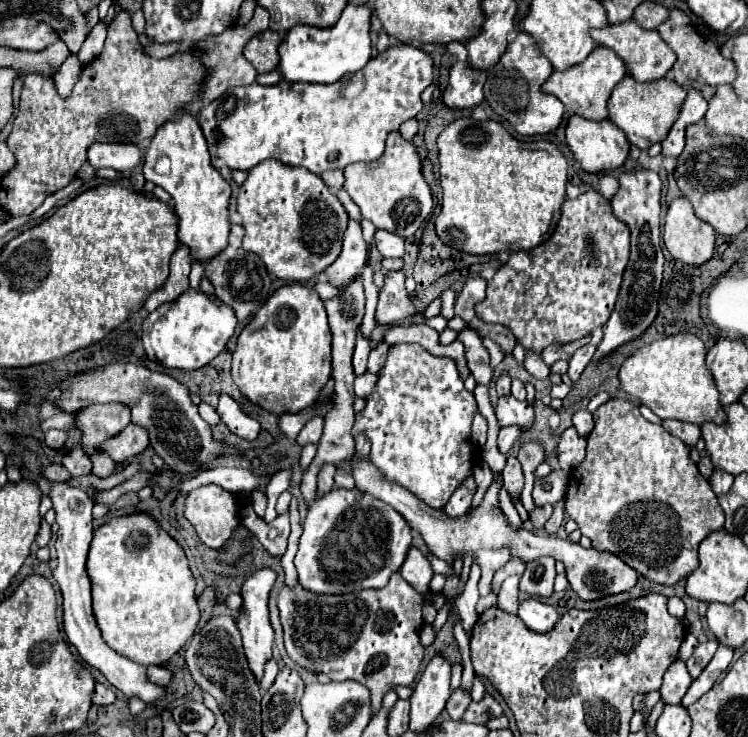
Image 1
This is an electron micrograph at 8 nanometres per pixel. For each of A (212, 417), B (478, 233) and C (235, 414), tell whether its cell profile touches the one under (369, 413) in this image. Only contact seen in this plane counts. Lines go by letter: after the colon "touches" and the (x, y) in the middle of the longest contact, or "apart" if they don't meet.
A: apart
B: apart
C: apart

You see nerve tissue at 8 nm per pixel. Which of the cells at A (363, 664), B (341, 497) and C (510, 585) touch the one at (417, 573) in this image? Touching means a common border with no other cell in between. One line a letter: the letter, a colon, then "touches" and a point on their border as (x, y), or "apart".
A: touches (411, 585)
B: touches (404, 558)
C: apart

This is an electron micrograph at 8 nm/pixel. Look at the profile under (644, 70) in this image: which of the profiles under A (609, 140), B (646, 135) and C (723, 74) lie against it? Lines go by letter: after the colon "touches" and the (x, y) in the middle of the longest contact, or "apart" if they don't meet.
A: apart
B: touches (648, 81)
C: touches (670, 48)

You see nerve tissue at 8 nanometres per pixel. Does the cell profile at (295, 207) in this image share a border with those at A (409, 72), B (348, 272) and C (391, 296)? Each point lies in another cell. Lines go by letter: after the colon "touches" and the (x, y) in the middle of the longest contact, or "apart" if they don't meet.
A: touches (286, 165)
B: touches (341, 244)
C: apart

